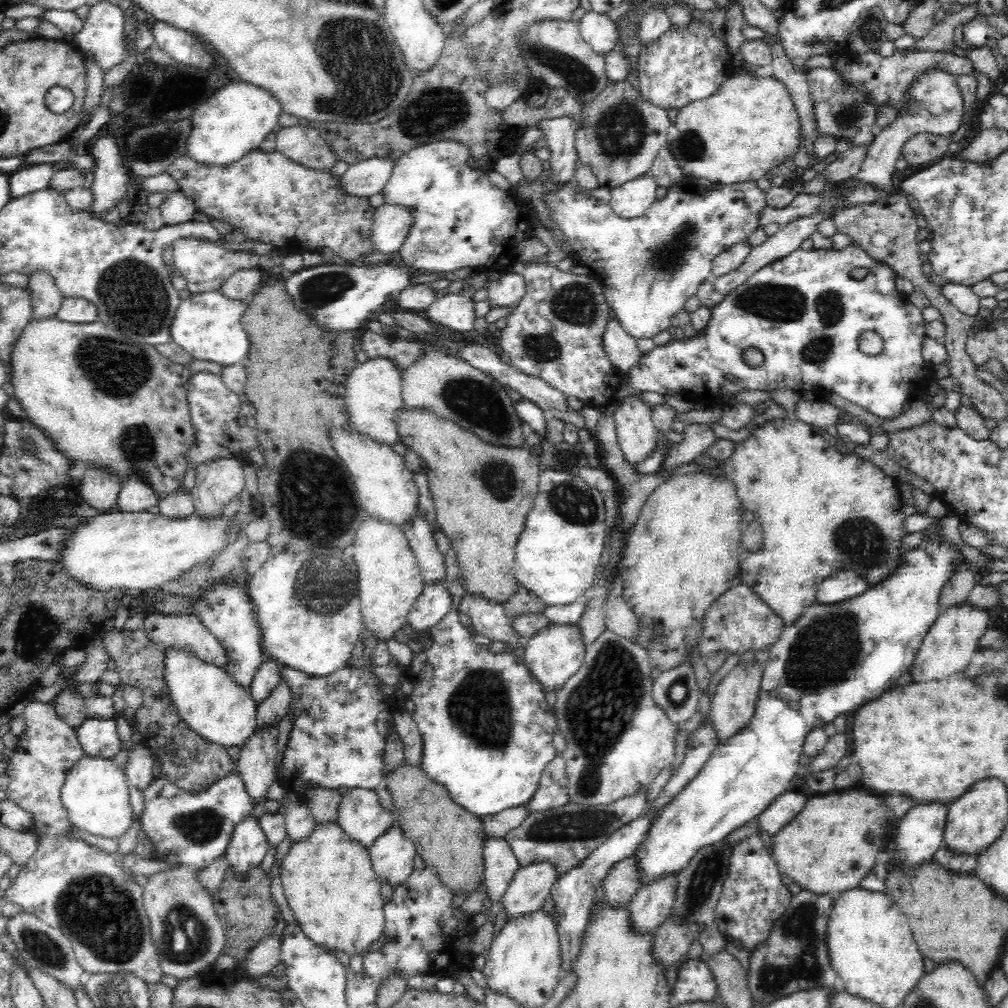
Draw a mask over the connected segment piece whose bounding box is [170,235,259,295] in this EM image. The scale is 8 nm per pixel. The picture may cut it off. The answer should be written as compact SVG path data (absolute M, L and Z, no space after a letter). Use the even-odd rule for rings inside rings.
M196 236L180 238L171 244L174 266L178 274L187 280L187 290L191 294L216 291L232 273L240 268L258 267L259 256L250 251L233 251L222 248L209 240L200 240Z

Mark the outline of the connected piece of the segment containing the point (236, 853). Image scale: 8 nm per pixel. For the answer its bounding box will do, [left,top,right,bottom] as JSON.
[225,816,270,876]

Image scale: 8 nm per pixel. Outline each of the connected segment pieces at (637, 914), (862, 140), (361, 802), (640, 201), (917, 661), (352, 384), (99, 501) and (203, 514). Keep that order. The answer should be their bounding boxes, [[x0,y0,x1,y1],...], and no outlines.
[[628,873,676,933],[806,68,878,147],[336,788,395,848],[609,172,657,219],[908,602,988,682],[343,358,403,445],[78,468,121,512],[190,457,244,518]]

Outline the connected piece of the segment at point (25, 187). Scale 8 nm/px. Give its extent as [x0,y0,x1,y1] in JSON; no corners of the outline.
[9,163,55,200]

